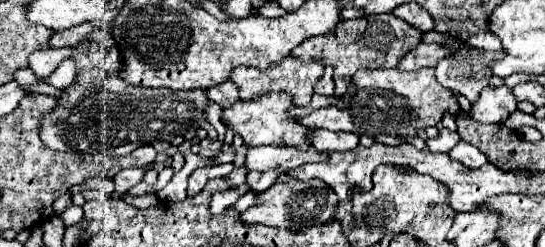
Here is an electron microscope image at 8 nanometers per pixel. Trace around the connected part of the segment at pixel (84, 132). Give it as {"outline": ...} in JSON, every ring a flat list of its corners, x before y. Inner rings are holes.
{"outline":[[107,27,97,29,91,35,91,39,85,39,83,43,75,45,71,57,77,63,77,79,69,89,63,91,63,95,59,97,59,105,49,115,45,115,41,123,41,141,49,149,65,151,65,153,109,153,121,157,157,139,173,141,173,137,185,135,193,125,197,125,197,129,205,129,207,137,211,141,217,141,217,131,205,119,205,107,211,103,205,91,203,89,191,89,191,91,145,89,145,87,129,85,121,77,125,63,121,61,121,53]]}

